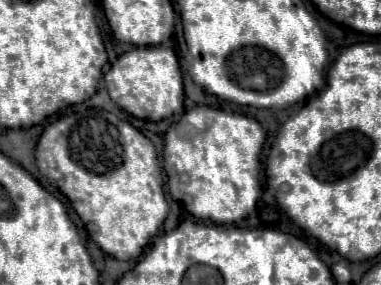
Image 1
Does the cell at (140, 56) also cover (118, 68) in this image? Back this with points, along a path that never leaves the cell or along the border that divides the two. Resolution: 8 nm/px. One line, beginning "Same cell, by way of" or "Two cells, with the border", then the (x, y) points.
Same cell, by way of (119, 66)

